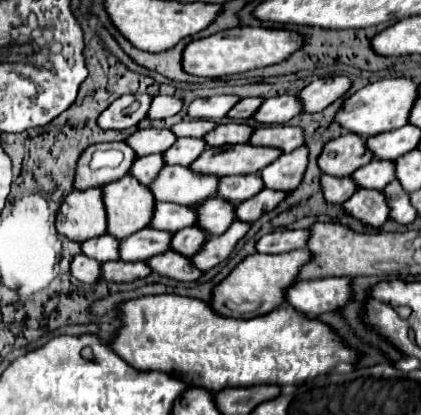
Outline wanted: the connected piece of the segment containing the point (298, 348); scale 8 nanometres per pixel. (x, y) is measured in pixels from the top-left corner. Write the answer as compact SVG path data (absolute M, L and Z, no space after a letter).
M147 295L123 301L119 307L119 329L111 337L111 349L121 355L131 367L139 371L165 371L191 387L203 387L213 395L225 387L251 387L251 385L297 385L325 375L339 363L355 363L357 353L339 341L339 337L317 319L307 319L289 309L273 309L267 315L253 319L227 319L213 315L209 303L181 297L181 295Z

